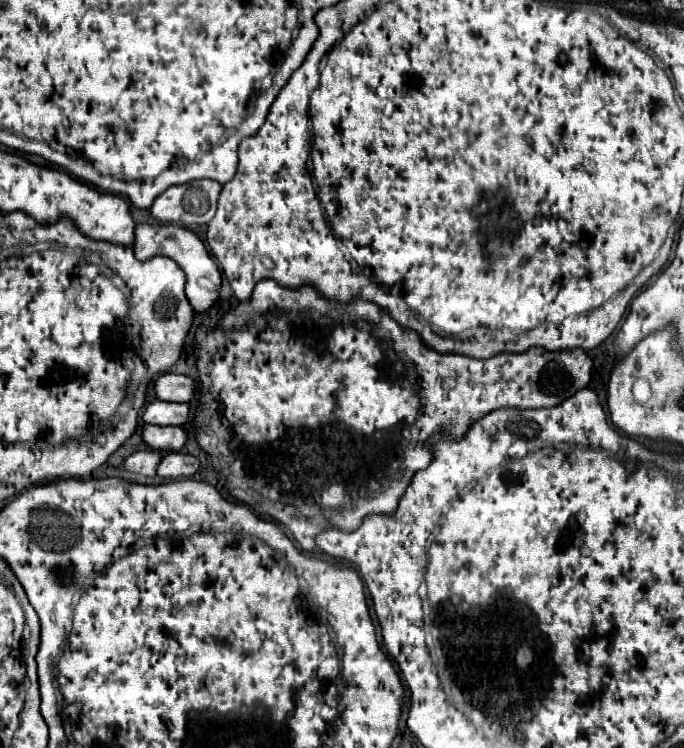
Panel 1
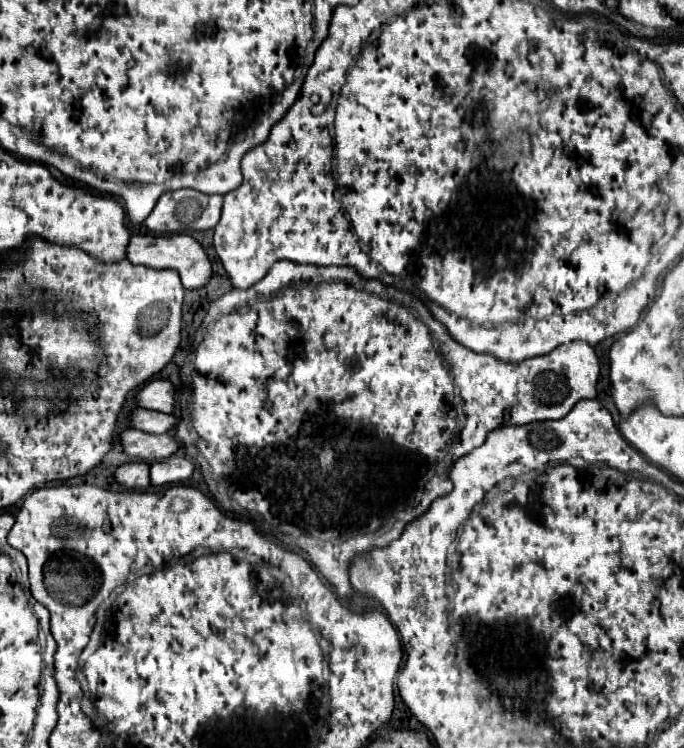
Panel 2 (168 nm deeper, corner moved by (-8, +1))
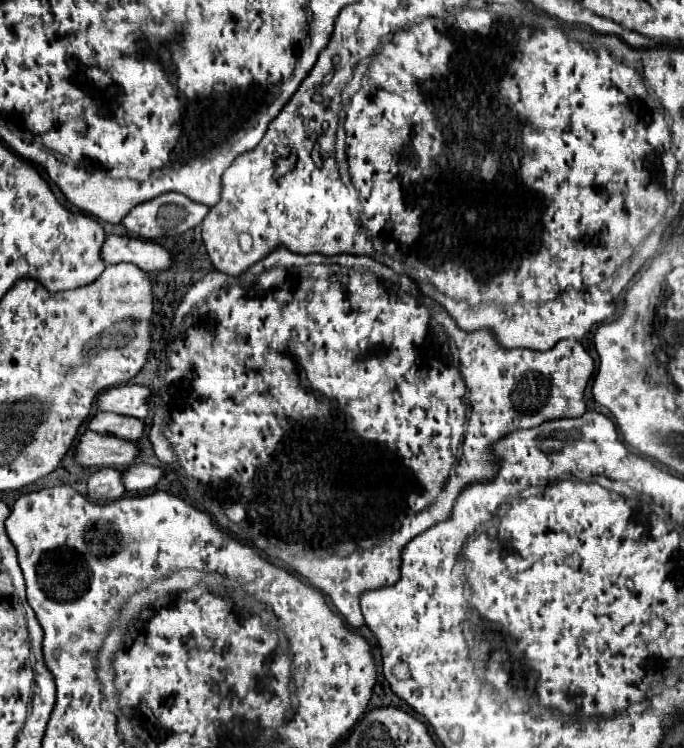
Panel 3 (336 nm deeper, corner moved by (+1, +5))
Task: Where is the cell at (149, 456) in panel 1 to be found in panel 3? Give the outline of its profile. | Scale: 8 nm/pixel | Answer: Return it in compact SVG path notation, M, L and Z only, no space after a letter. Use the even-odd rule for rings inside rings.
M100 468L88 478L88 498L92 502L108 502L118 500L126 494L122 486L122 470L118 468Z

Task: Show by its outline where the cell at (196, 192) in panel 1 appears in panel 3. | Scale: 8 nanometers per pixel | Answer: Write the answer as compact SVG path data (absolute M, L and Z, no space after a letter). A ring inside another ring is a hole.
M166 192L166 194L162 194L162 196L156 196L156 198L148 200L148 202L142 202L140 206L136 206L136 208L122 220L122 224L124 224L134 236L154 240L154 238L160 238L160 236L164 236L164 234L176 236L176 234L182 234L182 232L198 226L198 224L204 220L204 216L208 214L208 210L210 210L208 206L198 204L198 202L194 202L194 200L178 194L178 192Z

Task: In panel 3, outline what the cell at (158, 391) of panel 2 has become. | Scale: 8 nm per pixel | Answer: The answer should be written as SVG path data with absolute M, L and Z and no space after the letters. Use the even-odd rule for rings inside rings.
M124 384L124 386L116 386L116 388L106 390L98 398L96 406L98 406L98 410L110 410L110 412L124 414L124 416L146 418L150 412L148 398L150 398L148 386Z

